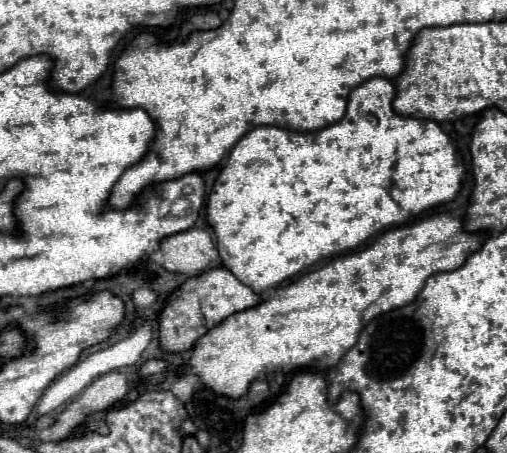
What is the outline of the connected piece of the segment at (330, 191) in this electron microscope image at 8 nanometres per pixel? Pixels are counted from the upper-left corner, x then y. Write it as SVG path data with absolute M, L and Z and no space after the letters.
M372 77L364 83L360 83L358 87L354 87L354 91L350 93L350 99L348 99L346 115L338 123L326 125L318 131L306 131L306 133L298 133L298 131L290 131L290 129L282 129L282 127L274 127L274 125L256 127L250 133L246 133L236 143L236 147L230 151L230 157L228 157L224 169L220 171L220 175L214 183L214 189L210 193L210 199L208 199L208 223L212 225L212 229L216 233L218 253L222 257L224 265L230 267L230 271L234 271L234 275L238 275L238 279L242 279L242 283L246 283L252 291L264 293L266 289L276 287L284 279L288 279L288 277L300 273L302 269L306 269L308 265L316 263L318 259L356 249L364 241L368 241L370 237L380 233L382 229L412 223L422 211L426 211L434 205L440 205L440 203L448 203L458 195L462 181L466 177L466 165L464 165L462 153L458 151L456 141L448 139L448 135L442 131L442 127L436 121L412 119L412 117L398 115L392 107L394 97L396 97L396 87L390 79Z

